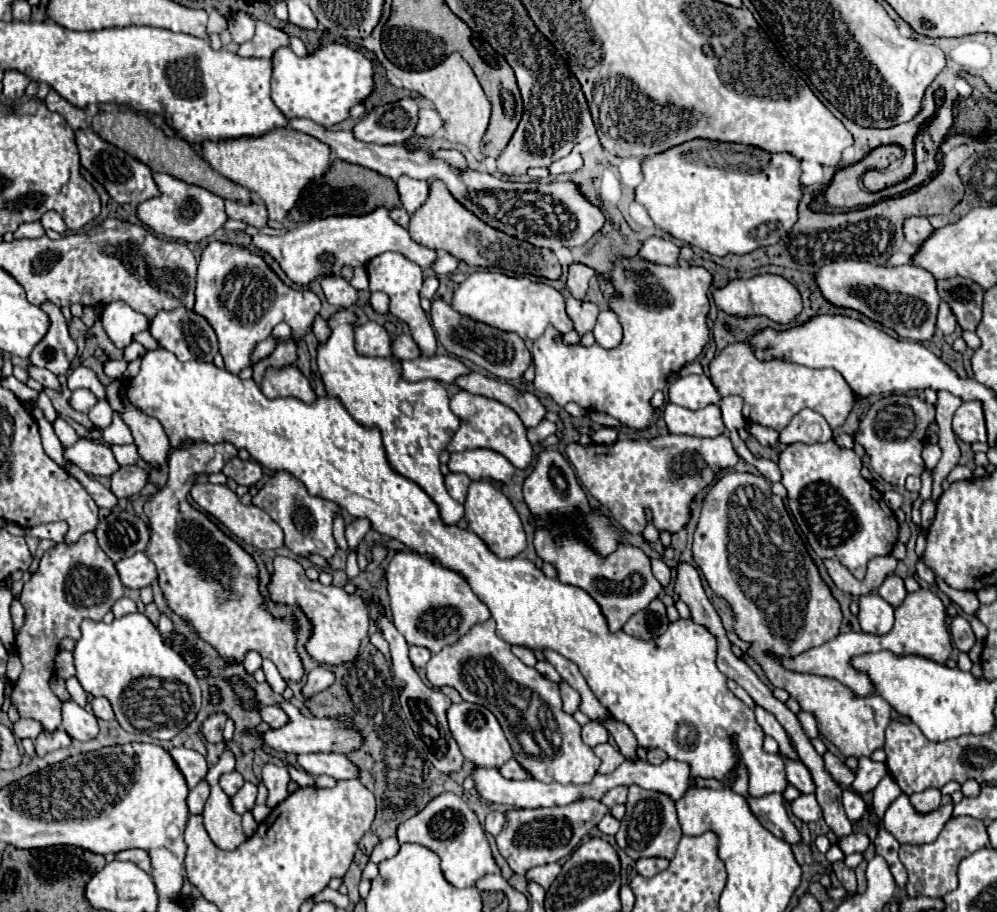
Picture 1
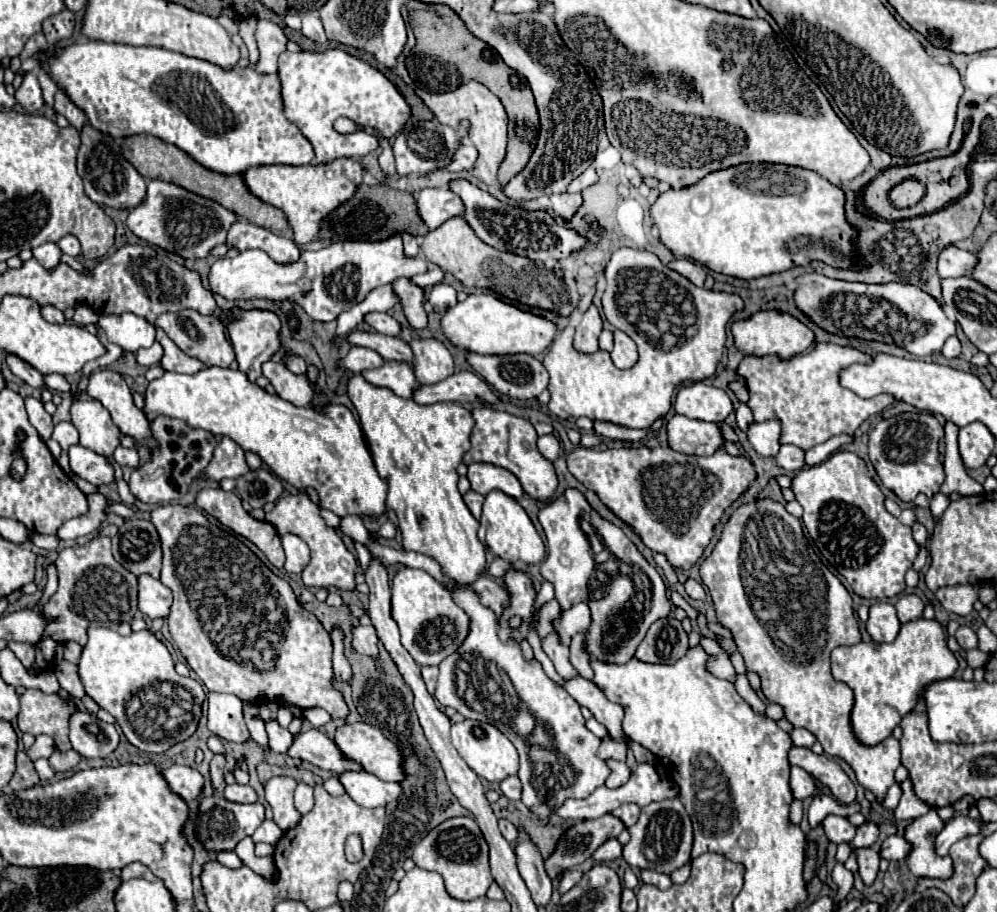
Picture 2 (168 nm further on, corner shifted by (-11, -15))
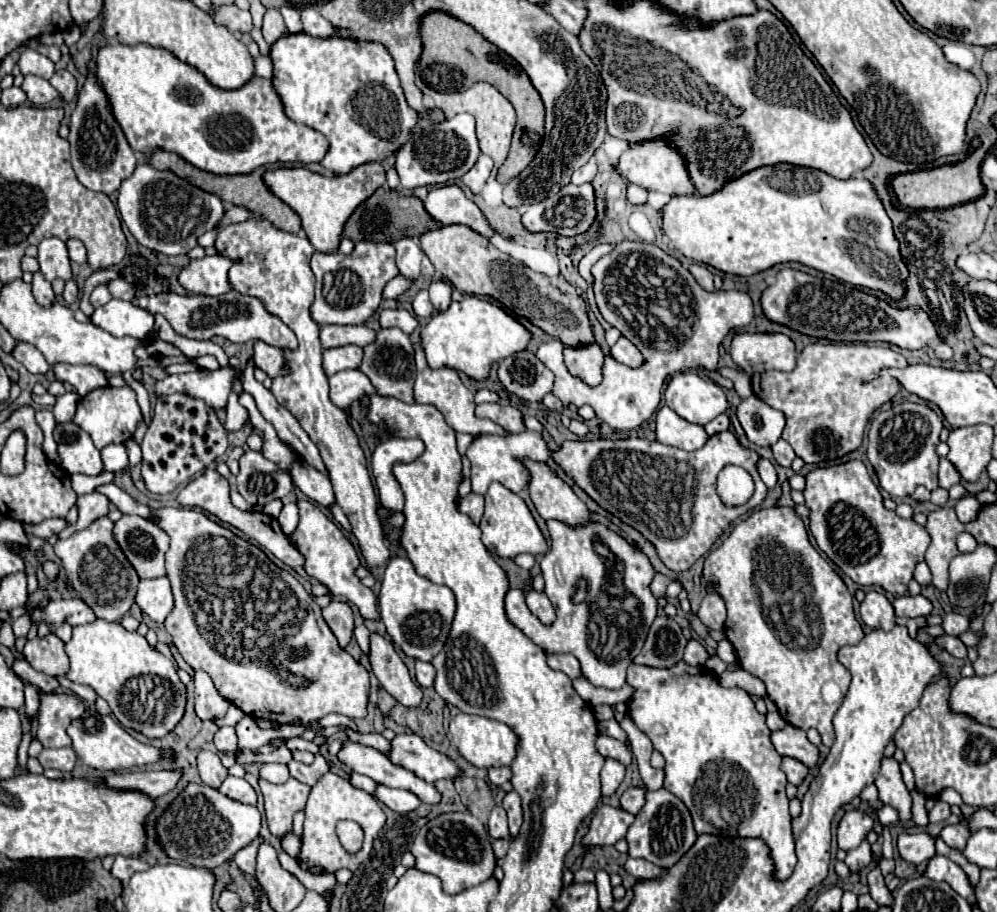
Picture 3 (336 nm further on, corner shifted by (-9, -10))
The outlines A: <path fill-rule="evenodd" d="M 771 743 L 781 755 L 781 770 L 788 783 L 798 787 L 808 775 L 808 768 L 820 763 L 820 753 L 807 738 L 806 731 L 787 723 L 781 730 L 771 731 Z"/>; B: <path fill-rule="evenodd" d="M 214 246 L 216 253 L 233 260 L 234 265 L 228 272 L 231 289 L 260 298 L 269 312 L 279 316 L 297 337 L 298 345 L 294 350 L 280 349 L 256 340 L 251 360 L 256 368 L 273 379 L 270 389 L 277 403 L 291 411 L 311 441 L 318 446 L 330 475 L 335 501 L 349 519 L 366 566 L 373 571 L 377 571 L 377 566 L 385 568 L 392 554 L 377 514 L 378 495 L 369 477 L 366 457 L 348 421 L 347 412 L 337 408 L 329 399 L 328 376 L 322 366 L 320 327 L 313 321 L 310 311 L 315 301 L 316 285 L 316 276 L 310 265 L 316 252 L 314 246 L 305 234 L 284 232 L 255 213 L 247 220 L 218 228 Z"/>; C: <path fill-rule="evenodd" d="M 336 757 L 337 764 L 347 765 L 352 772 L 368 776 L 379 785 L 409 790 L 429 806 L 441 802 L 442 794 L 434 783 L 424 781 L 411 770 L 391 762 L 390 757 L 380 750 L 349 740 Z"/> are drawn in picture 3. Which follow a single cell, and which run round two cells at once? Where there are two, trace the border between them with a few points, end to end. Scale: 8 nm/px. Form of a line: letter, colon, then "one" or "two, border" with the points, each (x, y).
A: two, border (782, 757), (784, 755), (795, 757), (808, 767)
B: two, border (282, 349), (287, 372), (272, 378)
C: one

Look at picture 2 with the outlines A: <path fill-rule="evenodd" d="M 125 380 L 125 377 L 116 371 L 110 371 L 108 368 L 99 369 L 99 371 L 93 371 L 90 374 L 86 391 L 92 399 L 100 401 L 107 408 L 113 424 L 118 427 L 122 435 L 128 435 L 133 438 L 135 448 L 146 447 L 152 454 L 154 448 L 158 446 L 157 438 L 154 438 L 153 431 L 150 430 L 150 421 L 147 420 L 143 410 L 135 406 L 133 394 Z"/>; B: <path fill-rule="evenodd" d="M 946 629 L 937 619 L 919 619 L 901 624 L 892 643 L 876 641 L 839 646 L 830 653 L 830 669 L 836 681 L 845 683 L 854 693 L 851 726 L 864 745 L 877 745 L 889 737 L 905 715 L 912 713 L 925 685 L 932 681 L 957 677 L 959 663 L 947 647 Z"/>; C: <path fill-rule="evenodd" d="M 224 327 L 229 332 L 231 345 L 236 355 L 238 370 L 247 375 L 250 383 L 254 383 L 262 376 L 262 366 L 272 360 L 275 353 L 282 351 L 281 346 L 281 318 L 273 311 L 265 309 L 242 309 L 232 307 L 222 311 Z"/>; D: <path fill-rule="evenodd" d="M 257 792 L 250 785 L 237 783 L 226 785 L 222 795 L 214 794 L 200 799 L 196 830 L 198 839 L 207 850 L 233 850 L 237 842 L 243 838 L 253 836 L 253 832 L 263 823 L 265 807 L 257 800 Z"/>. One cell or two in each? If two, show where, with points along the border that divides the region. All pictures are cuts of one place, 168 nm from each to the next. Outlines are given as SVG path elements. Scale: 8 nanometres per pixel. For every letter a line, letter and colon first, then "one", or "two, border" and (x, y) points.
A: one
B: one
C: one
D: two, border (221, 796), (232, 802), (249, 803), (257, 801)

